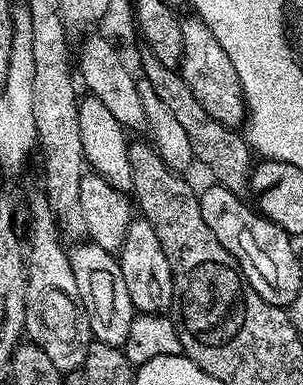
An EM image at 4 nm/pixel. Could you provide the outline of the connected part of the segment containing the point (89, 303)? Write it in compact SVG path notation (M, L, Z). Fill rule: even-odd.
M89 240L75 242L78 243L68 250L70 267L72 276L76 276L78 301L90 321L90 333L99 342L121 347L123 336L128 332L136 313L128 296L128 288L124 285L124 272L120 272L120 264L111 251L100 248Z

